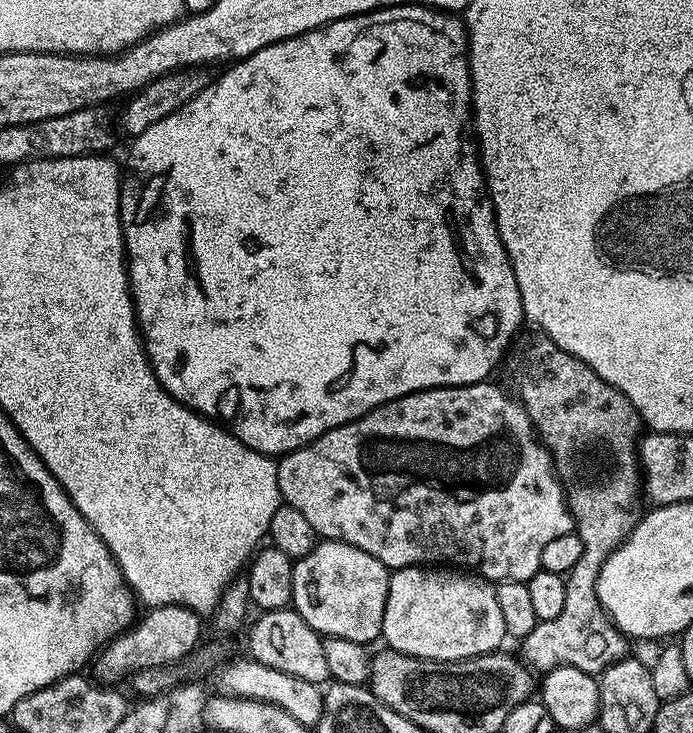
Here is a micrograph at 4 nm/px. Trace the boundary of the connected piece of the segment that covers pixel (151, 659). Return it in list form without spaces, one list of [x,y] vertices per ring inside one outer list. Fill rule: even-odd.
[[[173,604],[154,608],[145,613],[145,616],[141,620],[139,617],[131,628],[107,641],[103,650],[91,661],[90,676],[96,683],[120,686],[124,679],[125,683],[129,677],[144,668],[167,669],[168,665],[178,664],[197,651],[201,643],[199,642],[201,613],[190,610],[186,606]]]

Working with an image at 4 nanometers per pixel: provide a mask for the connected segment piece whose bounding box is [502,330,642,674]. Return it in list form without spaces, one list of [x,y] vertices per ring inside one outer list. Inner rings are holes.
[[[531,331],[517,335],[516,339],[509,344],[502,361],[502,372],[504,368],[505,374],[508,375],[507,387],[511,389],[515,399],[531,418],[540,443],[552,454],[557,477],[566,489],[574,531],[582,538],[582,558],[578,558],[574,570],[567,573],[564,582],[566,602],[561,612],[555,618],[541,620],[534,626],[534,630],[530,630],[530,634],[524,636],[522,659],[529,669],[540,674],[562,666],[574,666],[583,672],[599,674],[605,672],[614,662],[625,659],[627,652],[624,651],[629,644],[624,633],[617,630],[616,625],[612,623],[610,617],[605,614],[603,606],[598,602],[596,583],[606,558],[640,523],[642,469],[638,459],[638,437],[641,435],[642,421],[638,410],[634,410],[630,398],[626,398],[622,390],[610,386],[610,382],[606,382],[595,370],[586,366],[586,362],[559,348],[543,332]]]

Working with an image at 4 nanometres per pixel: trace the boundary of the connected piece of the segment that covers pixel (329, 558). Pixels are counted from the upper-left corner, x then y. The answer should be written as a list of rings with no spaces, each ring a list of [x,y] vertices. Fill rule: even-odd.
[[[321,539],[310,554],[299,557],[293,563],[294,590],[291,607],[321,637],[350,638],[365,646],[371,640],[379,641],[382,636],[382,618],[386,614],[386,594],[388,593],[389,569],[378,558],[370,558],[366,550],[358,550],[341,540]]]

